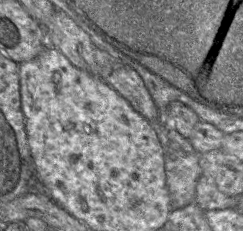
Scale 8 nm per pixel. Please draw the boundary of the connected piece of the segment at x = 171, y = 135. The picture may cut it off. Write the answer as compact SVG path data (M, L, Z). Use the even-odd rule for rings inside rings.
M152 123L163 149L166 184L172 209L180 209L195 202L196 185L202 175L200 154L189 138L172 127Z

